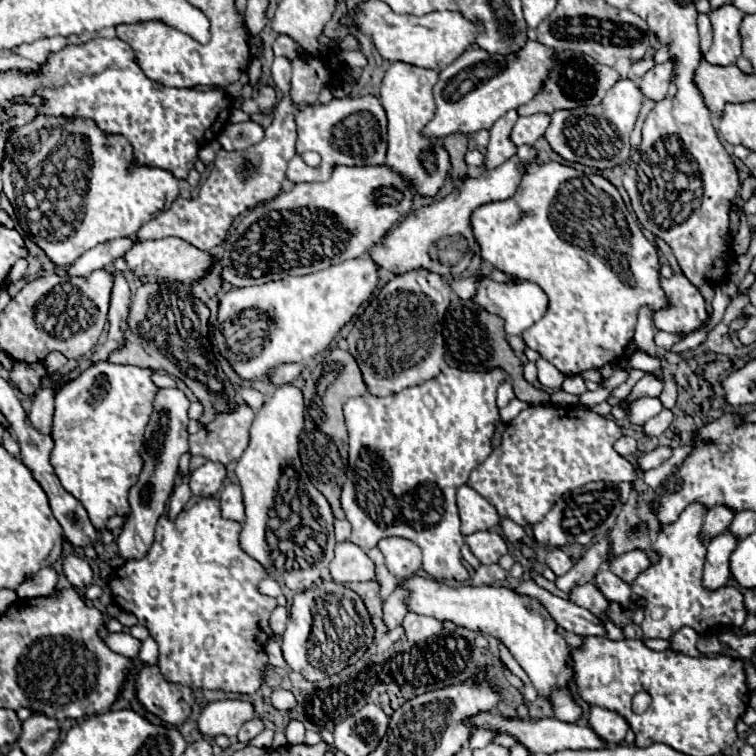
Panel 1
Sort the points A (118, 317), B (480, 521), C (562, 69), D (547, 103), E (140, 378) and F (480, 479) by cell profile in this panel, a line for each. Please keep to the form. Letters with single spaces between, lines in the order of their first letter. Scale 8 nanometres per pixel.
A
B
C D
E
F

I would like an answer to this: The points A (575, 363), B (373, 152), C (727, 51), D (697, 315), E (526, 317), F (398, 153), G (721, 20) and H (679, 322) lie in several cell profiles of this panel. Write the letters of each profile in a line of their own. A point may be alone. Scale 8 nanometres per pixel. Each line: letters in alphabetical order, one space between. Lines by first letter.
A
B
C G
D H
E
F

